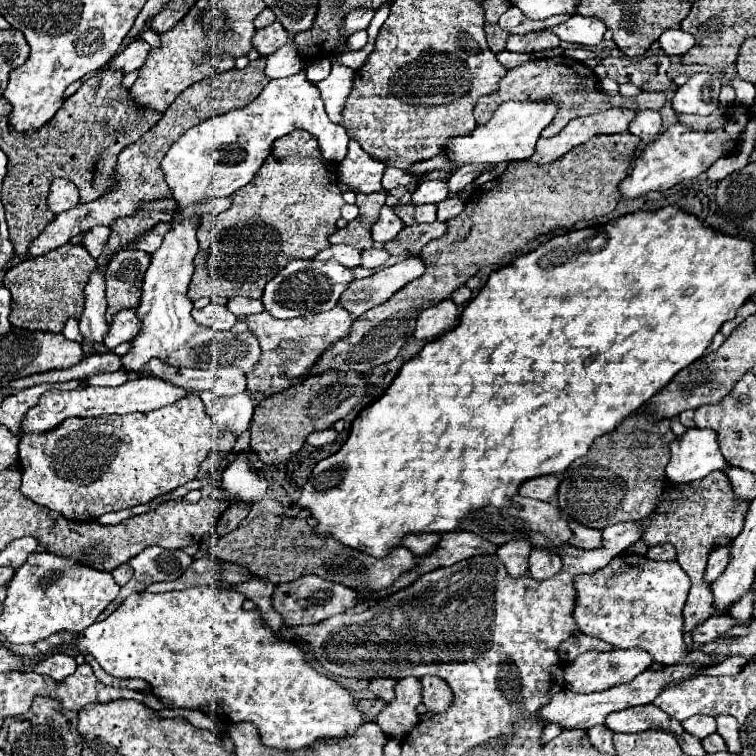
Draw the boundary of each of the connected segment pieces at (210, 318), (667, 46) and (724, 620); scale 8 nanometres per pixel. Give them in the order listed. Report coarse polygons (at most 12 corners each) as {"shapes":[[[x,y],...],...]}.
{"shapes":[[[218,303],[192,309],[196,323],[216,329],[232,329],[238,319]],[[668,29],[658,41],[666,55],[684,55],[694,37]],[[712,615],[694,631],[704,645],[724,637],[736,623],[730,615]]]}

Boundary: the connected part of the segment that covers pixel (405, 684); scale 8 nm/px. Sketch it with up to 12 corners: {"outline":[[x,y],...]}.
{"outline":[[396,681],[394,701],[376,715],[386,737],[402,741],[418,725],[420,681]]}

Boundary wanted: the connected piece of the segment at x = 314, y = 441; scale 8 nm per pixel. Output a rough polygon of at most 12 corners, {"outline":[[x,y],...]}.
{"outline":[[334,429],[316,431],[308,437],[308,445],[324,447],[336,439]]}

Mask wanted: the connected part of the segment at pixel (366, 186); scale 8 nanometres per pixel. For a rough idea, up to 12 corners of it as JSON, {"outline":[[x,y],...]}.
{"outline":[[356,141],[340,163],[354,191],[380,191],[386,165]]}

